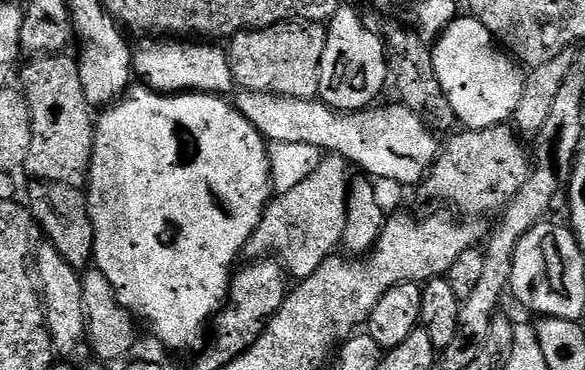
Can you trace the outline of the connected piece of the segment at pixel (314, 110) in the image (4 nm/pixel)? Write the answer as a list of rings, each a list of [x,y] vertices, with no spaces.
[[[242,91],[237,95],[237,99],[234,99],[235,108],[240,115],[244,115],[248,123],[252,123],[252,127],[256,127],[256,131],[261,137],[266,138],[267,142],[276,145],[308,143],[327,154],[345,157],[351,166],[359,165],[362,168],[359,170],[363,174],[379,182],[380,180],[395,181],[398,185],[416,184],[417,186],[430,172],[440,152],[440,141],[434,130],[428,128],[407,105],[401,103],[386,105],[383,109],[367,107],[357,111],[339,111],[330,108],[321,99],[305,101],[295,97],[277,97],[260,91]]]

